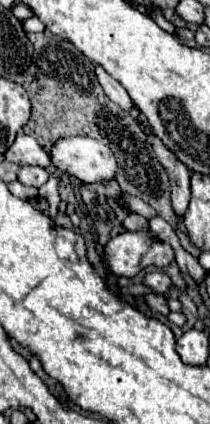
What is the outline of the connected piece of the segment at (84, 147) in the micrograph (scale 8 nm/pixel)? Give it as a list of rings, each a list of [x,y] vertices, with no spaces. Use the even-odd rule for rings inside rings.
[[[88,136],[58,140],[50,152],[58,172],[76,176],[82,182],[110,182],[116,178],[116,158],[112,150]]]

